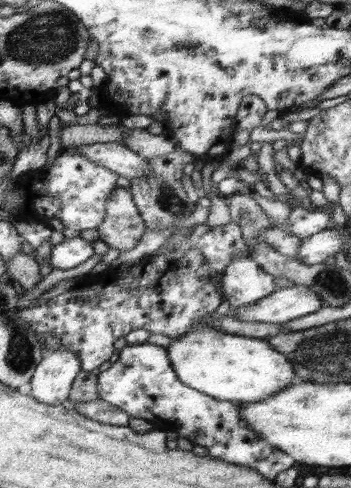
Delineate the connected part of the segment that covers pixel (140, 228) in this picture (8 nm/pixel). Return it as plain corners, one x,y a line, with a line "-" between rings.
117,187
108,200
107,218
97,228
100,241
122,253
135,248
147,228
129,188

